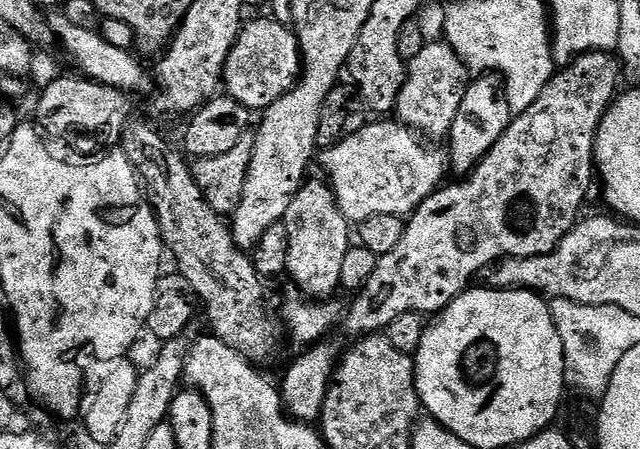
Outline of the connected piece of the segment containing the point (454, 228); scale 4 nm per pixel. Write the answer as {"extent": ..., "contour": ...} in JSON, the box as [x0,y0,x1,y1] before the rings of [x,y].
{"extent":[344,51,623,337],"contour":[[[592,51],[585,55],[579,55],[569,63],[565,64],[553,77],[548,81],[548,85],[544,89],[544,93],[540,93],[540,97],[536,97],[534,104],[530,106],[529,111],[523,111],[515,114],[511,118],[508,129],[500,137],[500,141],[494,146],[483,159],[480,160],[477,167],[470,172],[469,176],[461,181],[454,181],[449,185],[443,185],[438,190],[425,199],[423,203],[414,210],[413,215],[409,216],[406,224],[406,232],[400,241],[400,245],[396,245],[396,249],[392,249],[392,253],[378,256],[378,264],[376,265],[376,273],[372,273],[372,281],[368,281],[368,285],[364,285],[364,289],[357,292],[353,296],[354,304],[348,307],[344,315],[344,327],[346,323],[346,331],[353,337],[365,337],[367,335],[376,335],[385,332],[400,317],[404,317],[404,313],[414,311],[418,315],[427,317],[433,316],[435,313],[442,311],[450,304],[454,298],[461,295],[463,291],[471,286],[473,275],[478,275],[482,270],[493,268],[502,262],[503,259],[515,259],[516,257],[536,257],[548,253],[552,249],[556,249],[556,245],[565,237],[565,235],[579,222],[580,216],[583,214],[582,202],[586,199],[586,194],[590,191],[590,182],[596,179],[596,164],[594,162],[594,142],[598,136],[598,126],[602,118],[606,116],[606,111],[610,108],[610,104],[614,102],[620,91],[620,84],[623,82],[621,62],[613,54],[604,51]]]}

